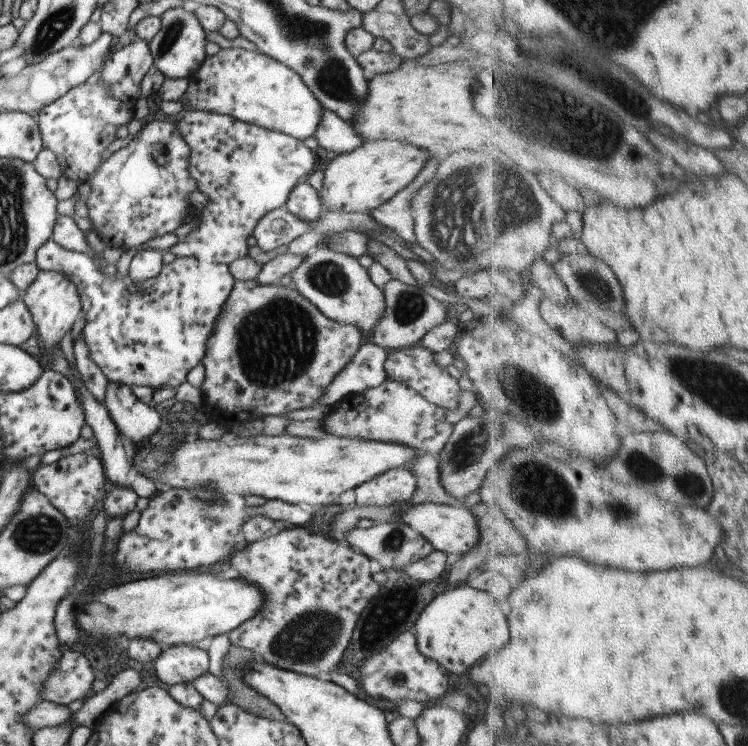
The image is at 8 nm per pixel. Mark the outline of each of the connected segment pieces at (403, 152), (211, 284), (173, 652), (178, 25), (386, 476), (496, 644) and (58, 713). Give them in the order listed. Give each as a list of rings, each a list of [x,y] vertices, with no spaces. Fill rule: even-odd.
[[[366,141],[350,152],[339,154],[328,164],[319,191],[322,213],[364,213],[380,208],[402,188],[406,188],[426,161],[432,158],[427,151],[402,141]]]
[[[51,238],[40,246],[35,256],[35,263],[38,265],[40,271],[60,271],[61,273],[64,273],[77,286],[77,291],[81,296],[81,310],[86,314],[86,325],[83,329],[84,338],[86,338],[92,360],[94,360],[98,365],[98,368],[102,370],[108,383],[122,383],[129,387],[148,387],[154,391],[165,388],[176,390],[176,387],[186,381],[186,375],[188,372],[190,372],[194,366],[202,362],[202,359],[206,354],[207,340],[214,330],[220,311],[223,310],[224,303],[227,302],[227,298],[230,296],[231,290],[236,281],[232,276],[228,265],[212,261],[201,261],[193,255],[190,257],[178,257],[172,263],[168,265],[164,264],[157,277],[148,279],[141,283],[132,280],[130,276],[125,280],[120,281],[116,280],[115,276],[112,278],[105,278],[100,273],[104,266],[100,256],[92,256],[92,254],[89,255],[88,253],[79,253],[65,249],[63,246],[56,244],[56,242]]]
[[[191,644],[163,649],[154,661],[158,678],[170,687],[193,683],[208,673],[208,665],[207,652]]]
[[[176,6],[166,10],[159,16],[161,27],[158,34],[149,42],[149,50],[153,58],[153,65],[164,74],[165,78],[190,78],[205,59],[204,47],[208,33],[197,19],[196,13]]]
[[[406,466],[391,468],[354,488],[357,506],[408,503],[416,490],[416,483],[416,477]]]
[[[470,584],[440,593],[416,623],[418,650],[448,672],[467,680],[467,670],[478,664],[490,650],[502,650],[512,640],[508,608],[498,595],[492,598]]]
[[[42,701],[36,708],[26,713],[22,720],[29,729],[38,730],[44,727],[72,725],[73,714],[68,706],[52,701]]]

